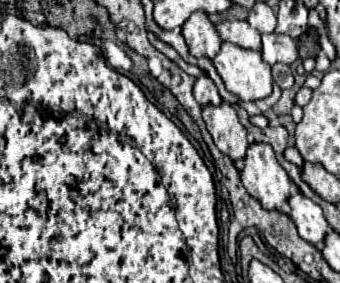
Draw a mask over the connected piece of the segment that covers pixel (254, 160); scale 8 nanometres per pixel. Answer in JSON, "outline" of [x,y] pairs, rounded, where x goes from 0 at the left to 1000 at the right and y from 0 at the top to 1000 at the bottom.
{"outline":[[[779,502],[732,509],[703,622],[721,671],[756,700],[779,742],[821,742],[862,671],[856,629],[815,572],[803,523]]]}

